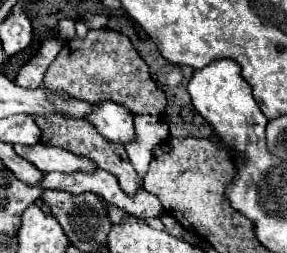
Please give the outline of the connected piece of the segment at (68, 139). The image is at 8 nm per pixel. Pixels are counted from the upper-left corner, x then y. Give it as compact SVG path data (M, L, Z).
M49 113L49 115L37 115L35 117L35 123L39 125L41 129L41 143L45 145L55 145L55 147L61 147L65 151L71 151L75 155L85 155L89 159L93 159L99 169L105 169L109 173L113 173L117 179L119 179L119 185L121 189L127 193L127 195L133 195L137 189L139 189L139 179L135 175L135 169L127 157L127 151L123 145L113 145L109 141L105 141L97 129L93 129L93 125L89 125L89 121L85 119L75 119L75 117L63 117L61 113Z

